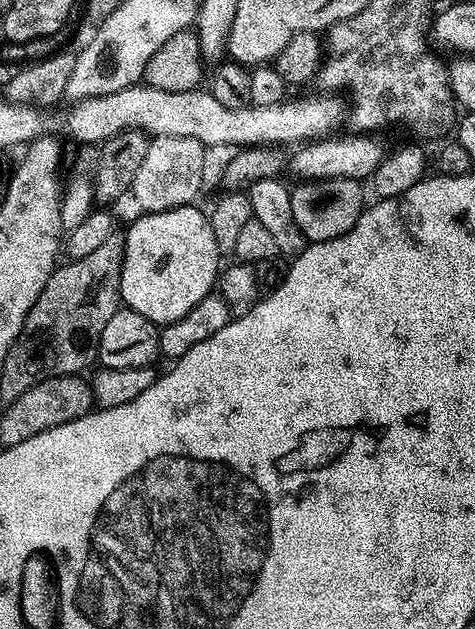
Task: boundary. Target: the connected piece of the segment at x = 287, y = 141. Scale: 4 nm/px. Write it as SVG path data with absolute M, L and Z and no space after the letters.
M140 82L125 90L104 96L84 96L76 99L67 112L63 128L79 146L99 146L127 128L140 129L152 137L180 136L199 140L205 146L233 146L238 150L257 144L276 146L314 142L334 133L339 124L339 100L335 96L307 96L304 100L284 98L273 106L230 108L221 106L209 90L157 90Z

